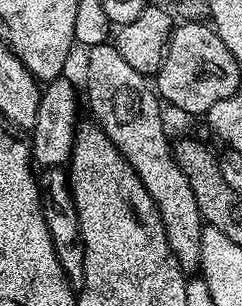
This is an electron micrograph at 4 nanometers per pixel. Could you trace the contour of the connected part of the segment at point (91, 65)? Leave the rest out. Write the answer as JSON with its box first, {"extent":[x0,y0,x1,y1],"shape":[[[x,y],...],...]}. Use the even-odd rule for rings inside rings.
{"extent":[84,43,203,275],"shape":[[[113,43],[94,46],[86,55],[84,96],[93,114],[91,117],[127,158],[147,192],[154,198],[171,253],[185,275],[193,275],[200,269],[203,216],[198,210],[197,198],[194,197],[189,179],[178,166],[171,141],[168,142],[162,114],[164,108],[159,95],[147,77],[127,65]]]}

